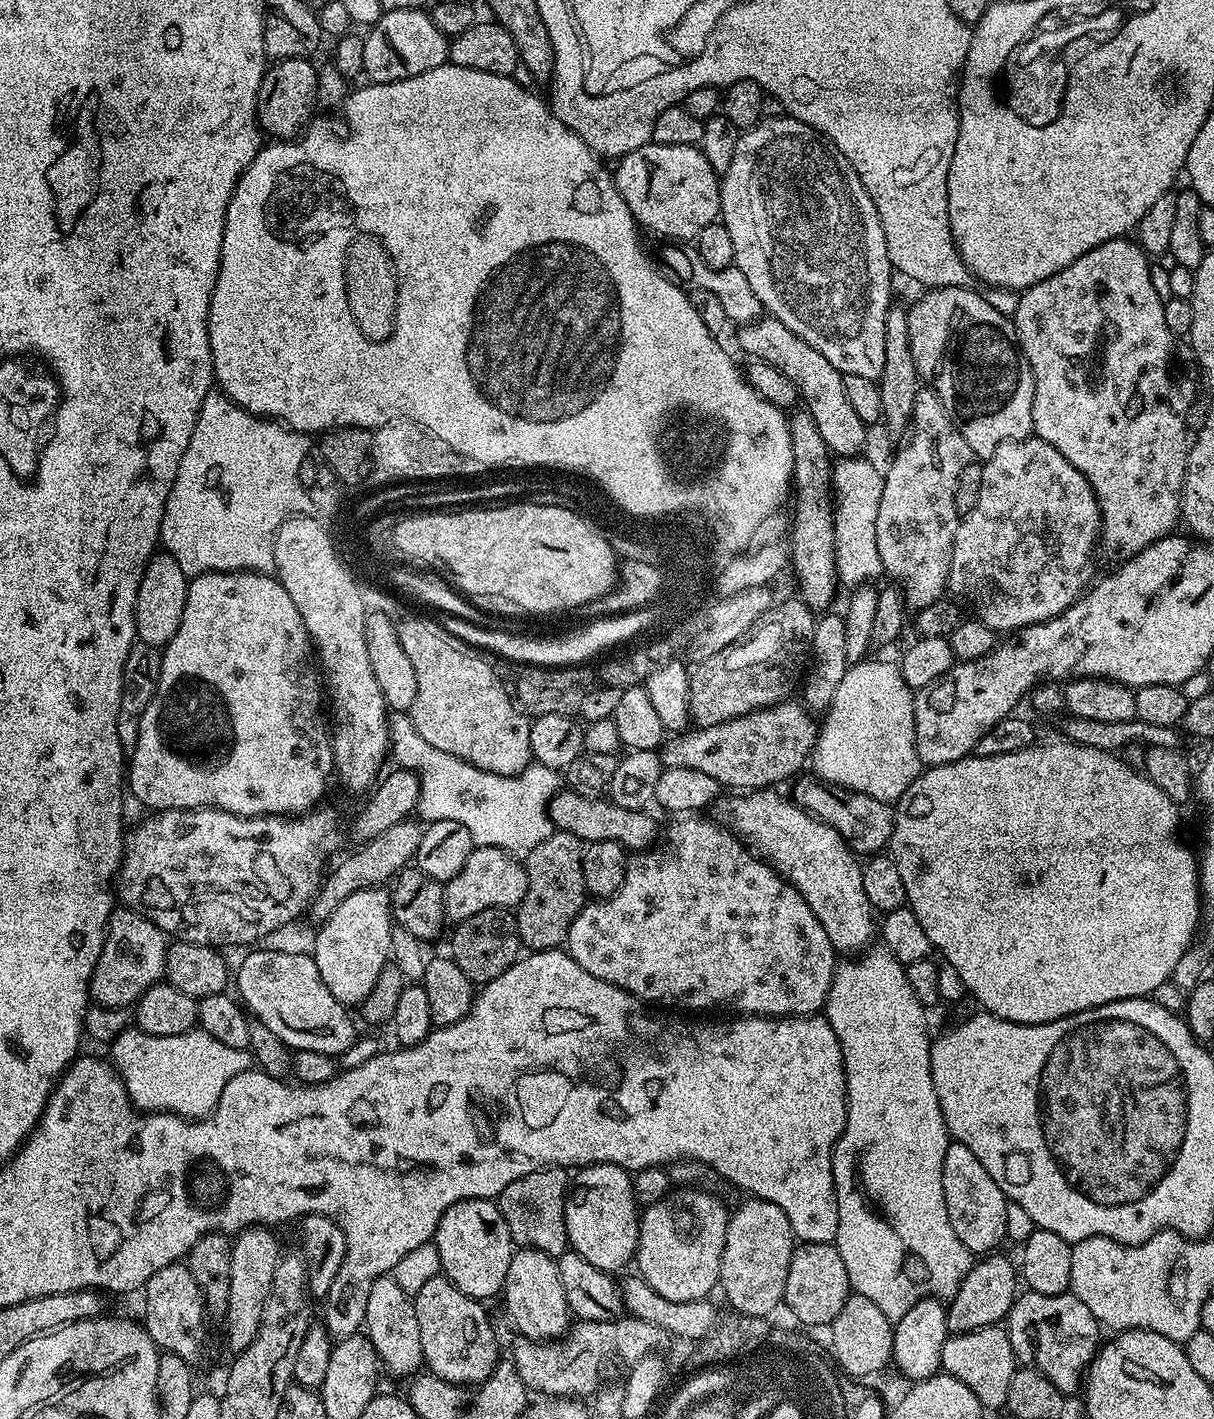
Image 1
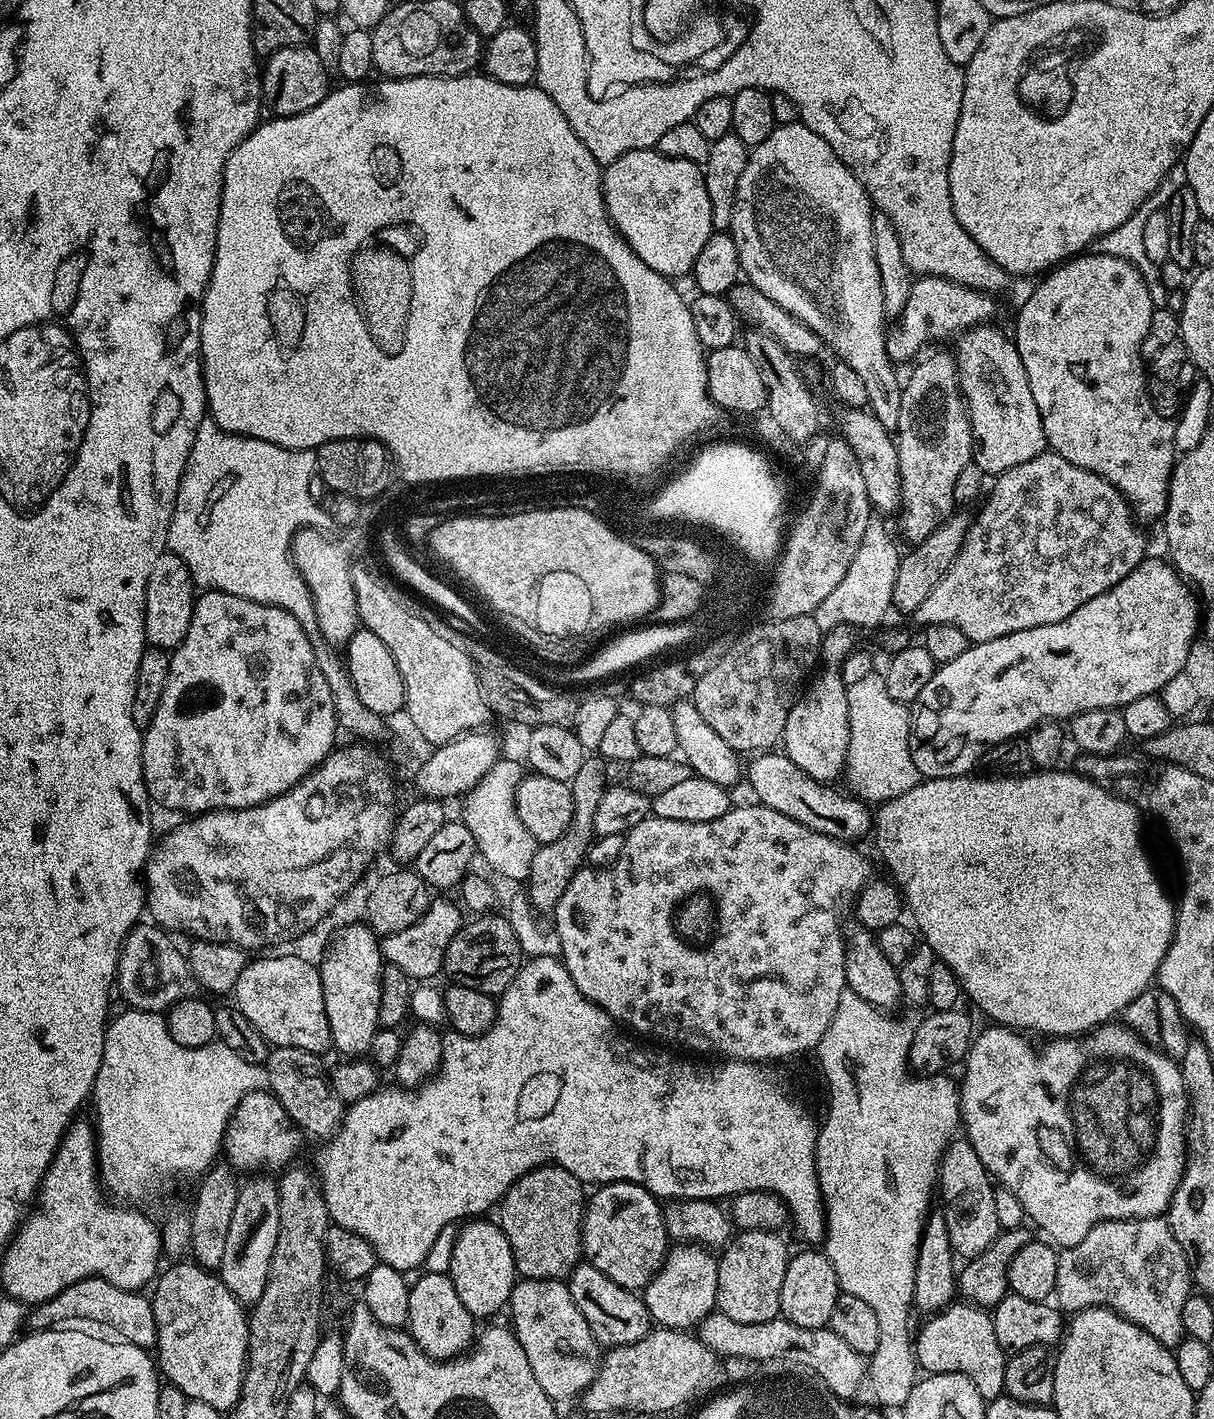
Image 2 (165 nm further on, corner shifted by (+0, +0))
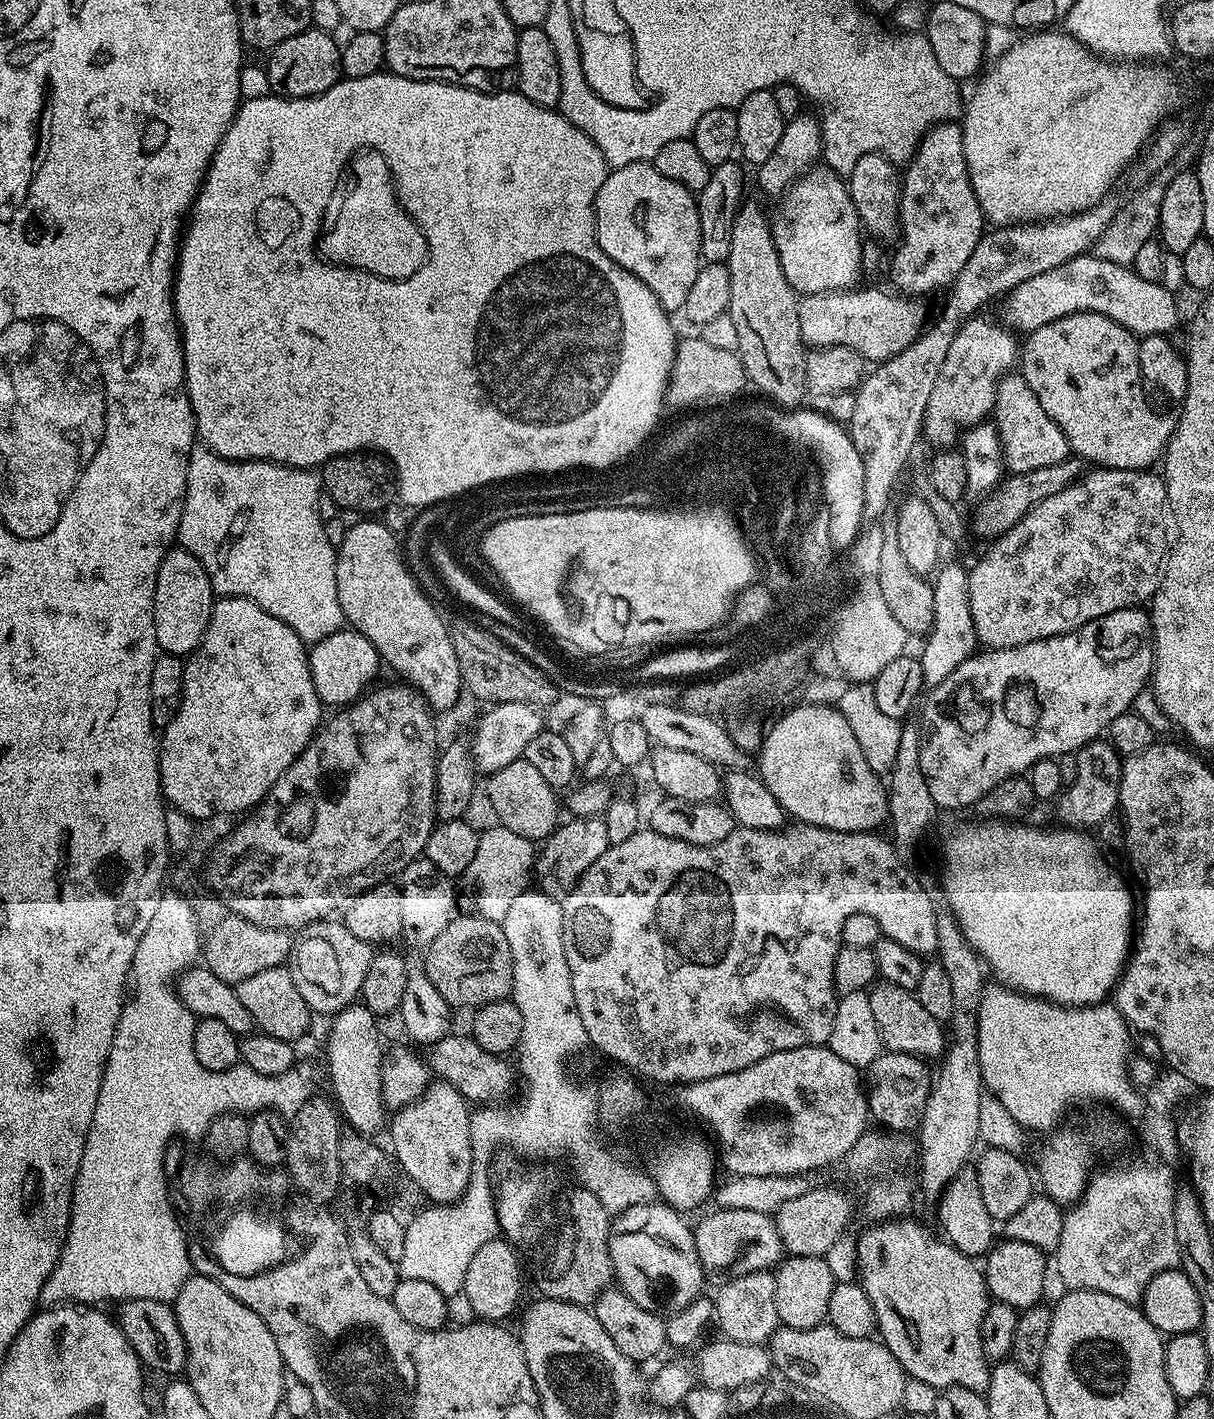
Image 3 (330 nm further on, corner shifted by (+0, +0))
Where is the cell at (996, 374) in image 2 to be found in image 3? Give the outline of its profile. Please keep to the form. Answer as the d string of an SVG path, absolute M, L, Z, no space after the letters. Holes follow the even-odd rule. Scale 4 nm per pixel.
M1005 374L997 384L994 423L1000 435L1004 466L1009 473L1042 470L1042 466L1054 466L1069 459L1066 434L1062 434L1062 430L1058 430L1058 422L1054 422L1054 418L1042 410L1042 402L1038 402L1023 375Z

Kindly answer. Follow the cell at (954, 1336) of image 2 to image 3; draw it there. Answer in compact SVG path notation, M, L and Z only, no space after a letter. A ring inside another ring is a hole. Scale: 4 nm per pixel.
M898 1218L891 1221L873 1223L871 1226L868 1226L872 1228L866 1229L860 1238L856 1240L858 1282L866 1290L866 1298L870 1298L870 1306L874 1306L876 1332L879 1339L890 1350L890 1354L894 1354L894 1358L898 1358L898 1362L904 1367L905 1373L911 1379L926 1382L931 1388L937 1390L965 1388L971 1392L987 1393L992 1373L990 1371L990 1362L982 1350L982 1318L986 1318L990 1297L988 1295L988 1283L984 1281L981 1265L973 1257L962 1254L953 1244L949 1244L947 1240L939 1235L936 1235L937 1237L930 1236L918 1221L908 1219Z

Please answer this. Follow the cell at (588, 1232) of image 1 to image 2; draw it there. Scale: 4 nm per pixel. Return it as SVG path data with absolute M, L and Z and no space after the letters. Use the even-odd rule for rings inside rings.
M616 1180L613 1184L601 1184L587 1197L584 1209L584 1251L587 1263L593 1264L606 1278L618 1282L618 1286L643 1290L656 1276L670 1251L670 1237L664 1225L661 1201L642 1186L629 1180Z

